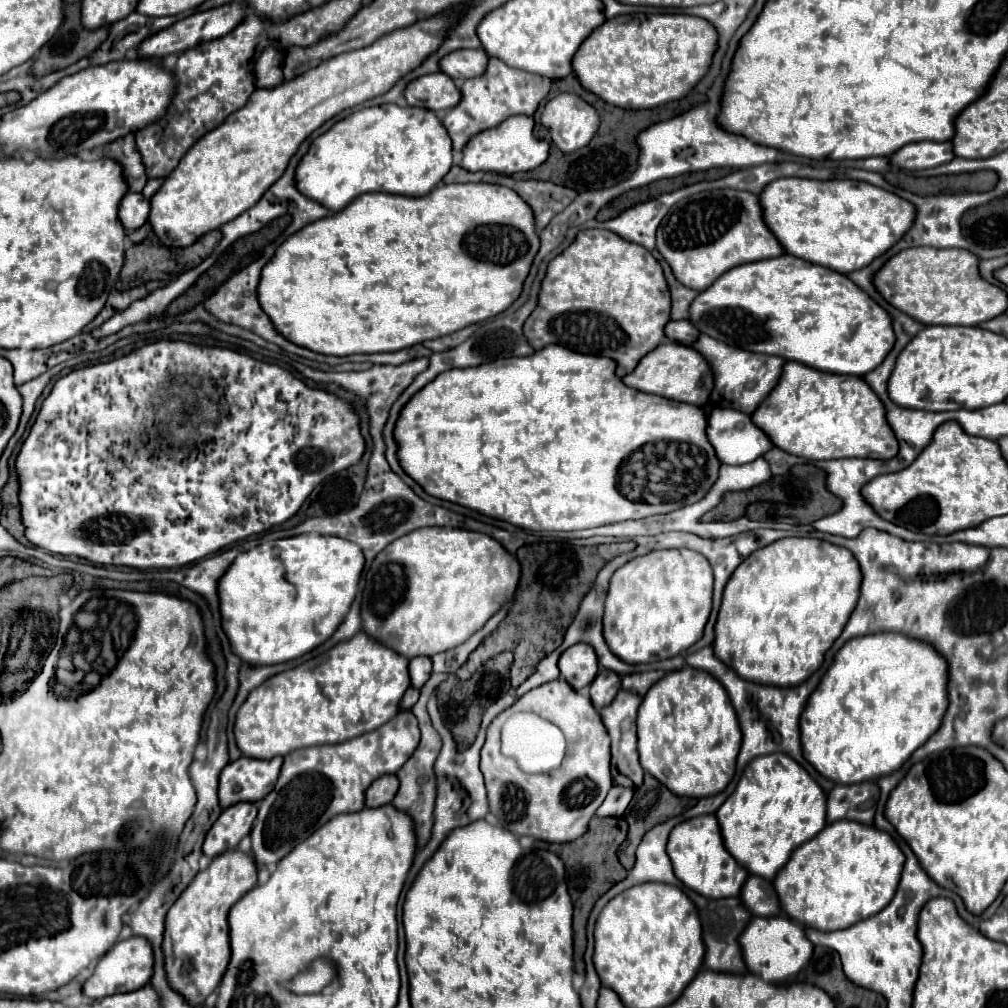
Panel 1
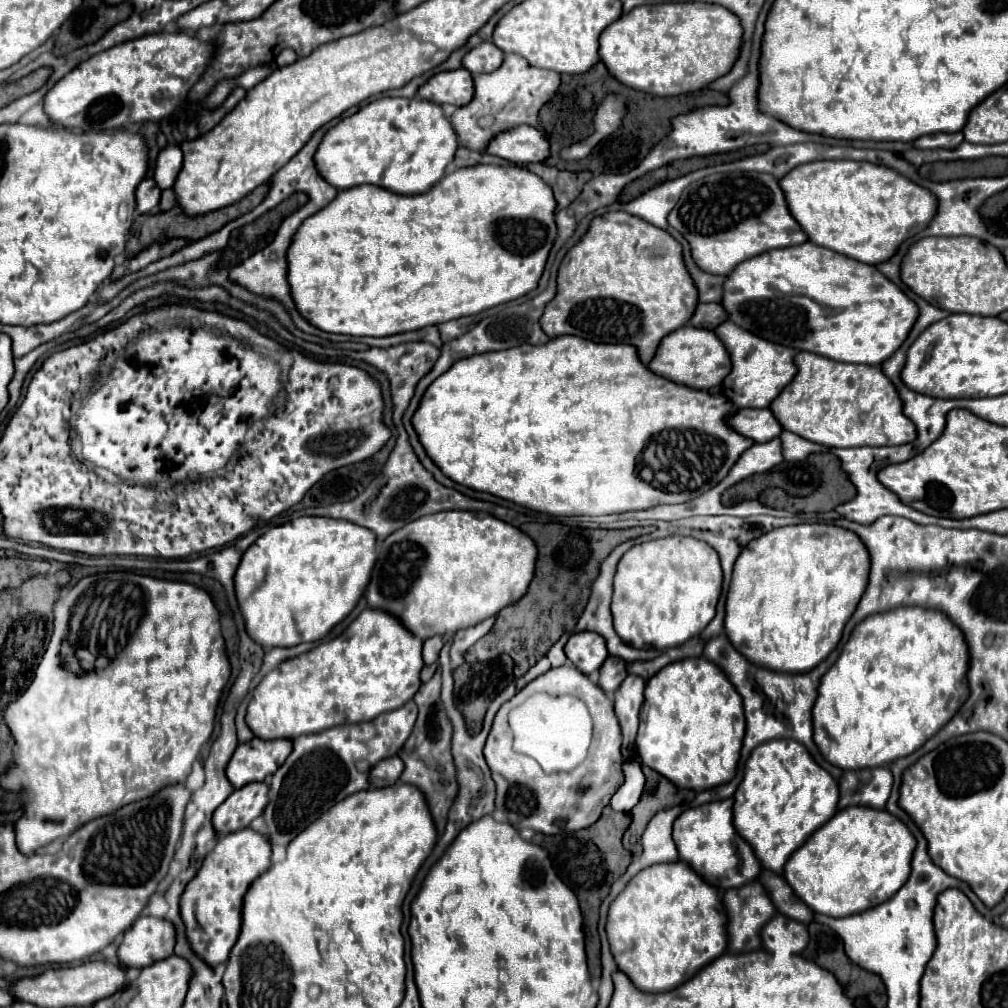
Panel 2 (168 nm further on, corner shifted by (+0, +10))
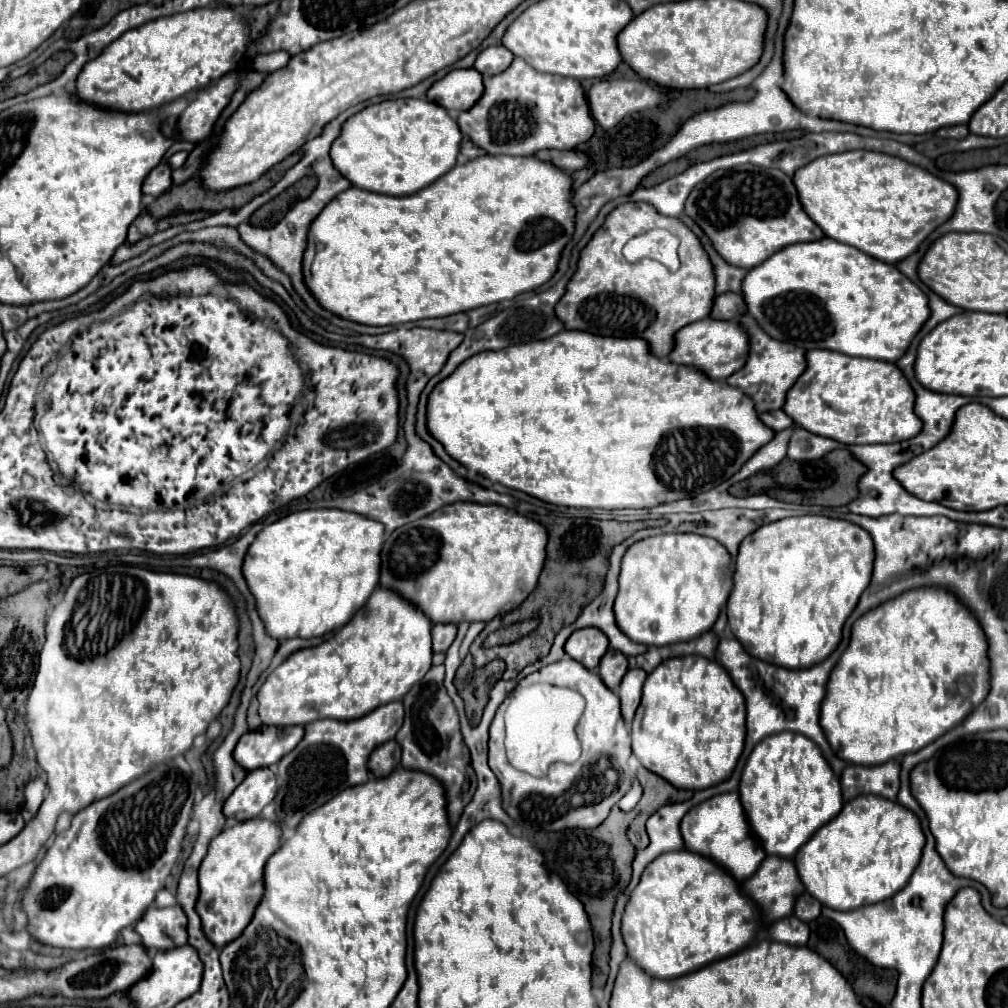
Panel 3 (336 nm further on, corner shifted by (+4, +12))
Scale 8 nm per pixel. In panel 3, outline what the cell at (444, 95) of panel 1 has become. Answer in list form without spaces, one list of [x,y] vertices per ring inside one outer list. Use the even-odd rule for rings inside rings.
[[[475,68],[453,70],[437,80],[427,92],[427,100],[447,110],[469,110],[481,96],[483,76]]]

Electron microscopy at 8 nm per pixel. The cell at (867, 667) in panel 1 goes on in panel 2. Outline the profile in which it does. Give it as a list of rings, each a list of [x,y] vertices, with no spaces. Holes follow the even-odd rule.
[[[907,606],[907,608],[897,608],[897,610],[889,610],[889,612],[873,614],[873,616],[865,618],[861,624],[857,624],[857,628],[853,628],[847,644],[843,646],[841,656],[827,670],[827,674],[821,678],[819,696],[813,706],[813,740],[815,740],[817,748],[821,750],[821,754],[825,756],[827,762],[831,762],[833,766],[843,768],[843,770],[887,766],[893,760],[909,756],[911,752],[921,748],[933,734],[937,734],[953,718],[953,714],[959,710],[959,706],[969,696],[969,686],[967,686],[967,678],[965,678],[967,666],[969,666],[969,654],[967,654],[967,644],[965,644],[963,632],[941,612],[925,610],[925,608],[917,608],[917,606]]]

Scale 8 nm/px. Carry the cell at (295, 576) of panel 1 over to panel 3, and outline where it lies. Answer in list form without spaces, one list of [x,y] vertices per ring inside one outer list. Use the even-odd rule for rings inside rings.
[[[337,508],[301,510],[265,526],[251,544],[243,574],[257,600],[257,610],[265,622],[265,630],[277,638],[315,638],[335,628],[341,628],[353,614],[365,606],[371,592],[377,588],[377,574],[381,574],[381,546],[385,542],[385,526],[355,512]]]

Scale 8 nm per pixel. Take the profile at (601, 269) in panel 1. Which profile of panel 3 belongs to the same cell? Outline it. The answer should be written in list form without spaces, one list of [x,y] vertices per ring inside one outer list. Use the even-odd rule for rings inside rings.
[[[627,202],[617,206],[605,220],[605,224],[595,232],[591,242],[583,248],[579,266],[571,282],[567,284],[565,296],[557,302],[555,314],[559,320],[563,320],[565,328],[569,330],[587,330],[593,334],[603,336],[615,336],[615,338],[645,338],[651,346],[651,352],[659,358],[667,358],[669,352],[675,346],[675,334],[683,326],[703,320],[711,314],[715,298],[715,272],[713,264],[709,260],[709,254],[705,252],[701,240],[679,220],[679,218],[665,218],[663,214],[657,214],[653,206],[647,202]],[[653,228],[665,228],[679,236],[681,240],[681,268],[677,272],[669,272],[663,264],[641,260],[639,264],[631,264],[621,254],[623,246],[639,234],[645,234]]]

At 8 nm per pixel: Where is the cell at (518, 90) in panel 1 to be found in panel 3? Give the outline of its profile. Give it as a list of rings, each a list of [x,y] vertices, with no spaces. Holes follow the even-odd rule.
[[[515,58],[513,64],[491,78],[485,78],[485,92],[473,110],[461,112],[457,118],[463,136],[469,136],[479,148],[487,154],[509,154],[509,156],[535,156],[539,150],[571,150],[581,142],[587,142],[595,132],[595,122],[589,114],[589,106],[583,94],[583,88],[573,78],[541,74],[525,64],[521,58]]]

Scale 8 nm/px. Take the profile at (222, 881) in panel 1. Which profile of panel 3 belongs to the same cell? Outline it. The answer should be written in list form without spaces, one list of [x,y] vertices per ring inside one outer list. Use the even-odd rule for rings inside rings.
[[[251,818],[245,822],[237,822],[231,828],[225,828],[219,836],[211,840],[209,852],[199,868],[201,892],[197,900],[197,912],[201,916],[203,930],[213,944],[225,946],[233,942],[251,922],[255,908],[265,894],[265,862],[279,848],[281,836],[283,832],[277,822],[265,818]]]

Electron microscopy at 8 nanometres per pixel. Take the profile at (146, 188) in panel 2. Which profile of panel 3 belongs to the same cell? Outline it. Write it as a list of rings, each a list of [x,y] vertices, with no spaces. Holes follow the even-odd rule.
[[[161,162],[159,166],[155,166],[149,176],[145,178],[143,182],[143,194],[149,194],[149,196],[161,196],[165,190],[171,188],[173,180],[171,180],[171,166],[167,162]]]

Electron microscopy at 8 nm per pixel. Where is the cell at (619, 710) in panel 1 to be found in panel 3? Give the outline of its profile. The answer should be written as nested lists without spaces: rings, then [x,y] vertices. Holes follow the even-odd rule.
[[[633,668],[625,674],[621,686],[619,686],[619,698],[621,698],[621,712],[625,718],[627,728],[631,726],[631,720],[635,716],[635,710],[641,702],[641,688],[647,678],[647,672],[641,668]]]

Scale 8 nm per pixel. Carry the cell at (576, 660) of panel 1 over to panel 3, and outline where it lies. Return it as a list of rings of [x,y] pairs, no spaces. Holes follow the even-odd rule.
[[[581,628],[573,632],[565,644],[565,652],[581,662],[587,670],[595,670],[599,666],[599,660],[607,652],[609,638],[597,628]]]

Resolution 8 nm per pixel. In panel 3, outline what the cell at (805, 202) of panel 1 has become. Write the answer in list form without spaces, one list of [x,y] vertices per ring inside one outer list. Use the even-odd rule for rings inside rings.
[[[851,150],[817,158],[809,162],[809,166],[797,170],[793,180],[803,208],[821,226],[825,236],[855,246],[861,252],[875,256],[887,264],[897,264],[909,254],[917,252],[919,244],[937,226],[949,220],[957,206],[957,190],[949,186],[949,182],[941,182],[941,178],[929,174],[927,170],[921,170],[917,164],[909,164],[903,158],[871,150]]]

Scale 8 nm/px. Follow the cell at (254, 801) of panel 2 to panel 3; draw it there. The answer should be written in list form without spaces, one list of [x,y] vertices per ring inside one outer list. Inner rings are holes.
[[[257,768],[247,774],[247,778],[233,790],[225,802],[225,816],[229,820],[251,820],[261,814],[261,810],[277,794],[277,776],[273,768]]]

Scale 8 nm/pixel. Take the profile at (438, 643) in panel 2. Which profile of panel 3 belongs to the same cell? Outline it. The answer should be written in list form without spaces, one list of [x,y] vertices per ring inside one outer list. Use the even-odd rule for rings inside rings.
[[[433,626],[433,652],[445,652],[455,640],[457,626]]]

